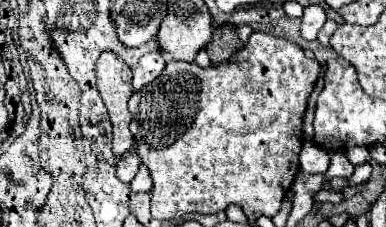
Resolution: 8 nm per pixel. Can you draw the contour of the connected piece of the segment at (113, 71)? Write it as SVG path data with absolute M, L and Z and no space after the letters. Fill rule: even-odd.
M102 52L96 64L96 84L102 94L104 104L108 106L112 130L114 130L114 154L124 156L132 150L134 138L130 132L130 112L128 98L134 94L132 90L132 70L126 62L120 60L116 52Z

